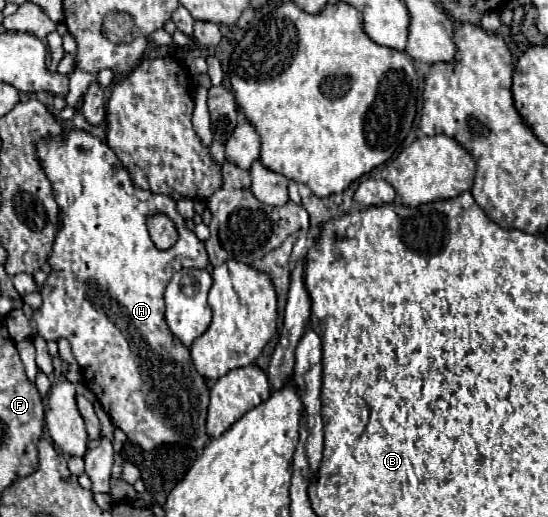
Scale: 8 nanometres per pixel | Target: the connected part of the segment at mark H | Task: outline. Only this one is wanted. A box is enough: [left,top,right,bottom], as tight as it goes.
[33,131,209,451]

